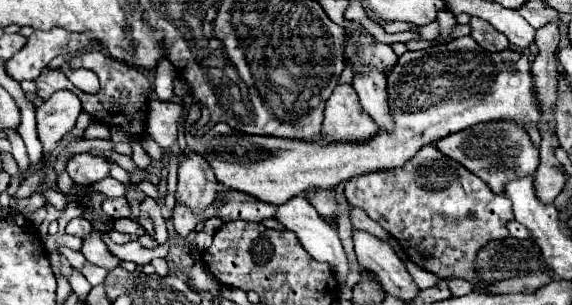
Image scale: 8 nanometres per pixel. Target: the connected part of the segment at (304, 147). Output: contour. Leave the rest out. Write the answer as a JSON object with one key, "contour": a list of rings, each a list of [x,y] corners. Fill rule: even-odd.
{"contour":[[[460,37],[444,45],[432,45],[424,51],[406,51],[404,55],[398,57],[396,65],[388,73],[388,103],[394,117],[394,129],[392,131],[380,129],[368,141],[332,141],[324,145],[324,141],[246,135],[230,129],[224,123],[216,123],[214,127],[210,127],[200,141],[194,141],[192,135],[186,135],[186,141],[194,151],[198,151],[212,165],[216,179],[220,183],[224,183],[230,189],[250,193],[260,201],[282,205],[288,199],[306,191],[308,187],[330,189],[354,175],[362,175],[378,169],[402,167],[420,151],[420,147],[430,145],[446,135],[458,133],[478,123],[506,119],[506,121],[518,123],[520,127],[526,127],[526,123],[530,123],[538,129],[544,111],[538,103],[538,95],[532,81],[534,79],[532,79],[530,63],[524,53],[512,51],[512,49],[490,53],[490,51],[484,51],[472,37]]]}

